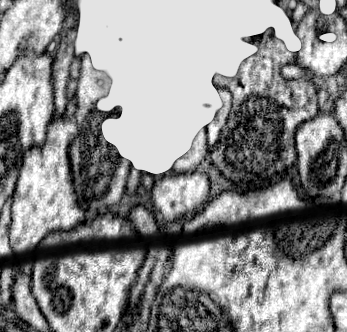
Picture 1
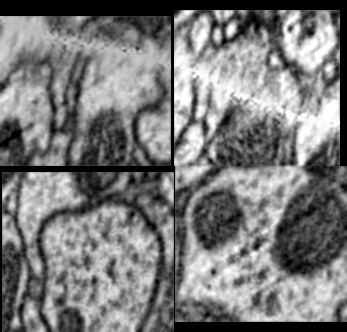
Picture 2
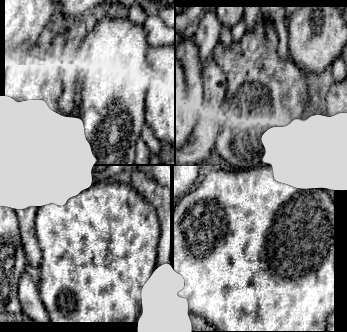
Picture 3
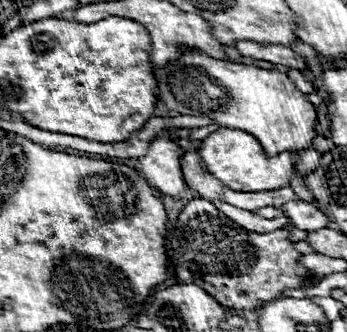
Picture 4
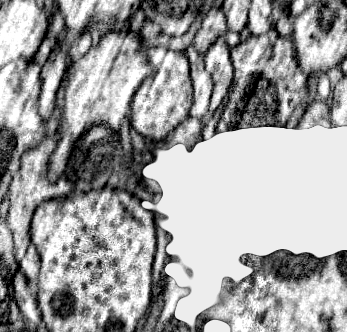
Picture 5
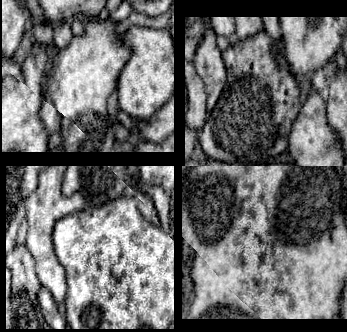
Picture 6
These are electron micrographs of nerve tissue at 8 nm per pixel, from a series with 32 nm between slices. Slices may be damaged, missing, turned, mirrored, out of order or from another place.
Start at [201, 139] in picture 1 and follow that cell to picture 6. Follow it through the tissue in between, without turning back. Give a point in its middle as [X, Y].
[169, 120]

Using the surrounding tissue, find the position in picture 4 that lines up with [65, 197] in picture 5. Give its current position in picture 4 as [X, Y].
[152, 55]

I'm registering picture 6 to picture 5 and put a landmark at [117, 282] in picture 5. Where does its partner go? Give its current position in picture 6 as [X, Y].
[143, 291]

